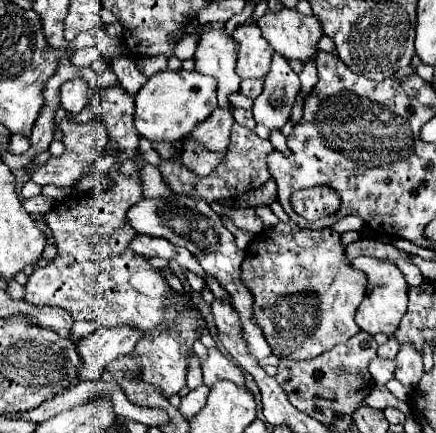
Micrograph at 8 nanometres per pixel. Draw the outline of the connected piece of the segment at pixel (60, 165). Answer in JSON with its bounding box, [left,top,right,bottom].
[31,119,99,187]

